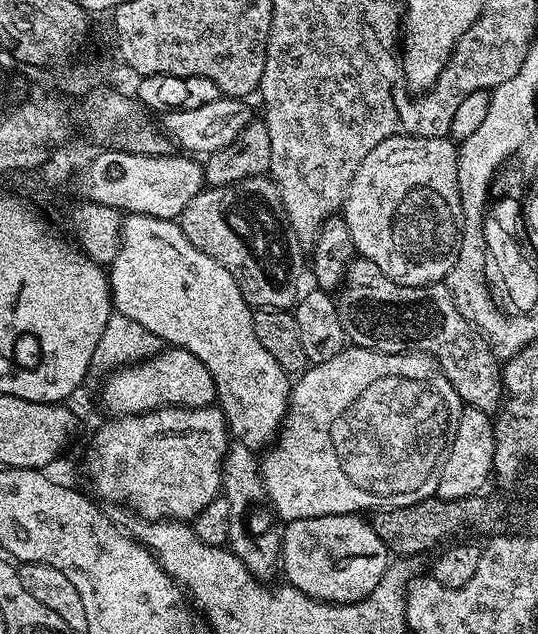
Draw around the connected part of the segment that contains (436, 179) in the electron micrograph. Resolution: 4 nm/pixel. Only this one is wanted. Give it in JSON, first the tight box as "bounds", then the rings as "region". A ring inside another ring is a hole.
{"bounds":[341,136,463,286],"region":[[[390,136],[381,142],[381,146],[376,146],[357,166],[357,174],[353,174],[353,182],[347,191],[347,201],[343,203],[341,218],[347,223],[347,229],[351,235],[351,241],[356,253],[362,259],[374,262],[377,270],[381,270],[393,282],[404,284],[405,286],[421,286],[422,284],[437,284],[443,282],[449,272],[457,262],[459,244],[462,242],[463,234],[463,207],[461,206],[461,194],[457,188],[457,160],[459,150],[456,141],[447,136]]]}

